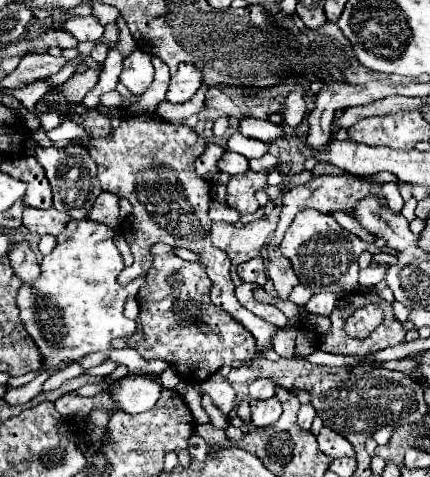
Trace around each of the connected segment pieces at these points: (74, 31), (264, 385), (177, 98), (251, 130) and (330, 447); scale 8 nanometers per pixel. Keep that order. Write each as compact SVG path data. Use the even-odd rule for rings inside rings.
M76 16L76 18L70 18L64 26L64 30L68 30L72 36L76 36L80 42L86 42L86 40L92 40L92 42L98 42L102 38L102 24L98 22L96 16Z
M254 380L250 382L250 398L254 400L266 400L276 394L276 384L270 380Z
M182 64L178 66L178 72L170 78L168 90L166 90L166 100L172 104L182 104L188 102L196 90L202 84L202 74L194 64Z
M260 118L242 120L240 132L244 136L250 136L250 138L256 138L256 140L262 140L262 142L272 142L272 140L282 136L282 128L280 126L276 126L276 124L268 122L268 120L260 120Z
M324 426L318 434L316 434L316 440L318 440L318 448L324 452L324 454L342 454L342 456L354 456L354 448L352 444L340 436L338 432L330 430L328 426Z

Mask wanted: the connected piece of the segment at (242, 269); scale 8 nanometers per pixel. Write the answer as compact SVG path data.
M258 256L258 258L252 258L250 262L242 264L236 268L238 276L242 278L242 282L250 282L250 284L258 284L258 286L264 286L266 284L266 272L264 272L264 260Z

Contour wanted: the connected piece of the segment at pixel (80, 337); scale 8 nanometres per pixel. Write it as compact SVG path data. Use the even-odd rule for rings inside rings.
M70 220L66 228L56 236L56 242L58 242L56 248L48 256L42 258L40 276L34 282L22 284L18 288L16 304L20 308L20 320L24 322L30 338L38 346L38 352L42 354L42 366L46 370L52 370L52 368L64 370L66 366L80 362L84 356L92 352L108 352L112 360L125 365L132 372L159 374L169 367L169 364L163 360L142 360L140 354L136 354L134 349L114 350L112 348L114 338L128 336L136 330L134 320L128 320L122 312L124 312L126 298L134 296L144 284L144 276L132 280L128 286L118 284L116 278L122 272L124 262L122 262L118 248L112 242L112 236L114 232L106 224L100 224L94 220Z

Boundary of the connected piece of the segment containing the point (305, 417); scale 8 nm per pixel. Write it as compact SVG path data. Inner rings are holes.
M310 404L300 406L300 410L298 410L298 426L300 426L302 430L310 430L314 416L316 416L314 406L310 406Z

